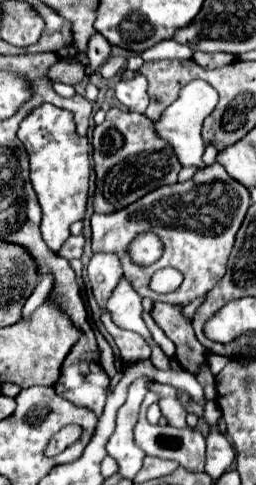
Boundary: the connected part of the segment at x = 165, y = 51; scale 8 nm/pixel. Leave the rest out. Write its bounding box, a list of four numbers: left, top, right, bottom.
[141,40,193,62]

